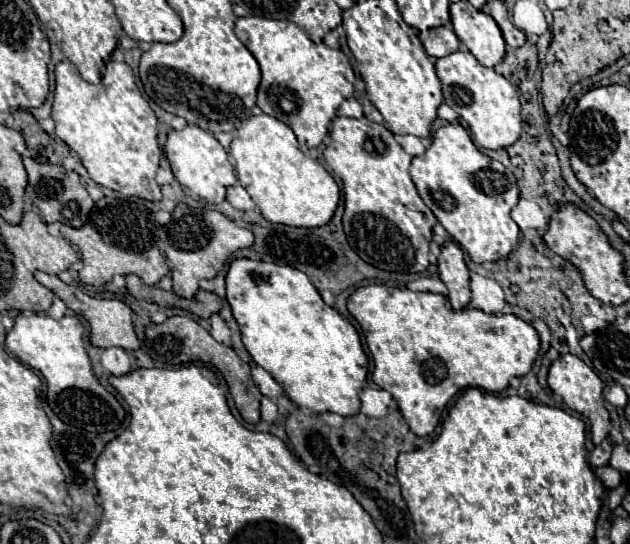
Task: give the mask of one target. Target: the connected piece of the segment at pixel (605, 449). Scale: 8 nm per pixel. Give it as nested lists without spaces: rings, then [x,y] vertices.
[[[603,440],[599,446],[595,446],[595,450],[589,454],[589,464],[591,468],[599,468],[599,466],[607,466],[609,458],[611,458],[611,442]]]

